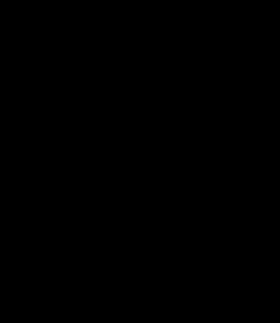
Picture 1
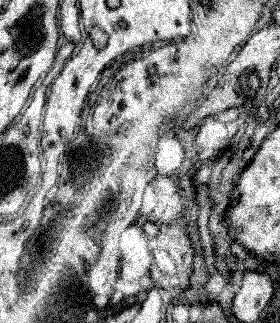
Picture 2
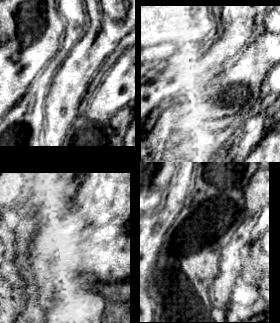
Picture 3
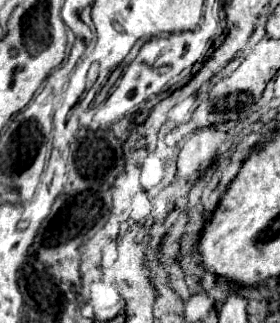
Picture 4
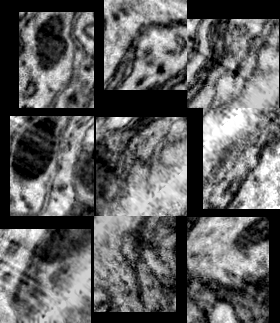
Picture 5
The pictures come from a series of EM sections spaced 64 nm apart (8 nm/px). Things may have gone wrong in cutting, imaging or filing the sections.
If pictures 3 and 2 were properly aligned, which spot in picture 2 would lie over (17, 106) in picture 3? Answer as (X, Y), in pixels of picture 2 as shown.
(16, 121)

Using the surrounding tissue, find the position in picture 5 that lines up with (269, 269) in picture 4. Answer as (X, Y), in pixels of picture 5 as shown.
(263, 264)

